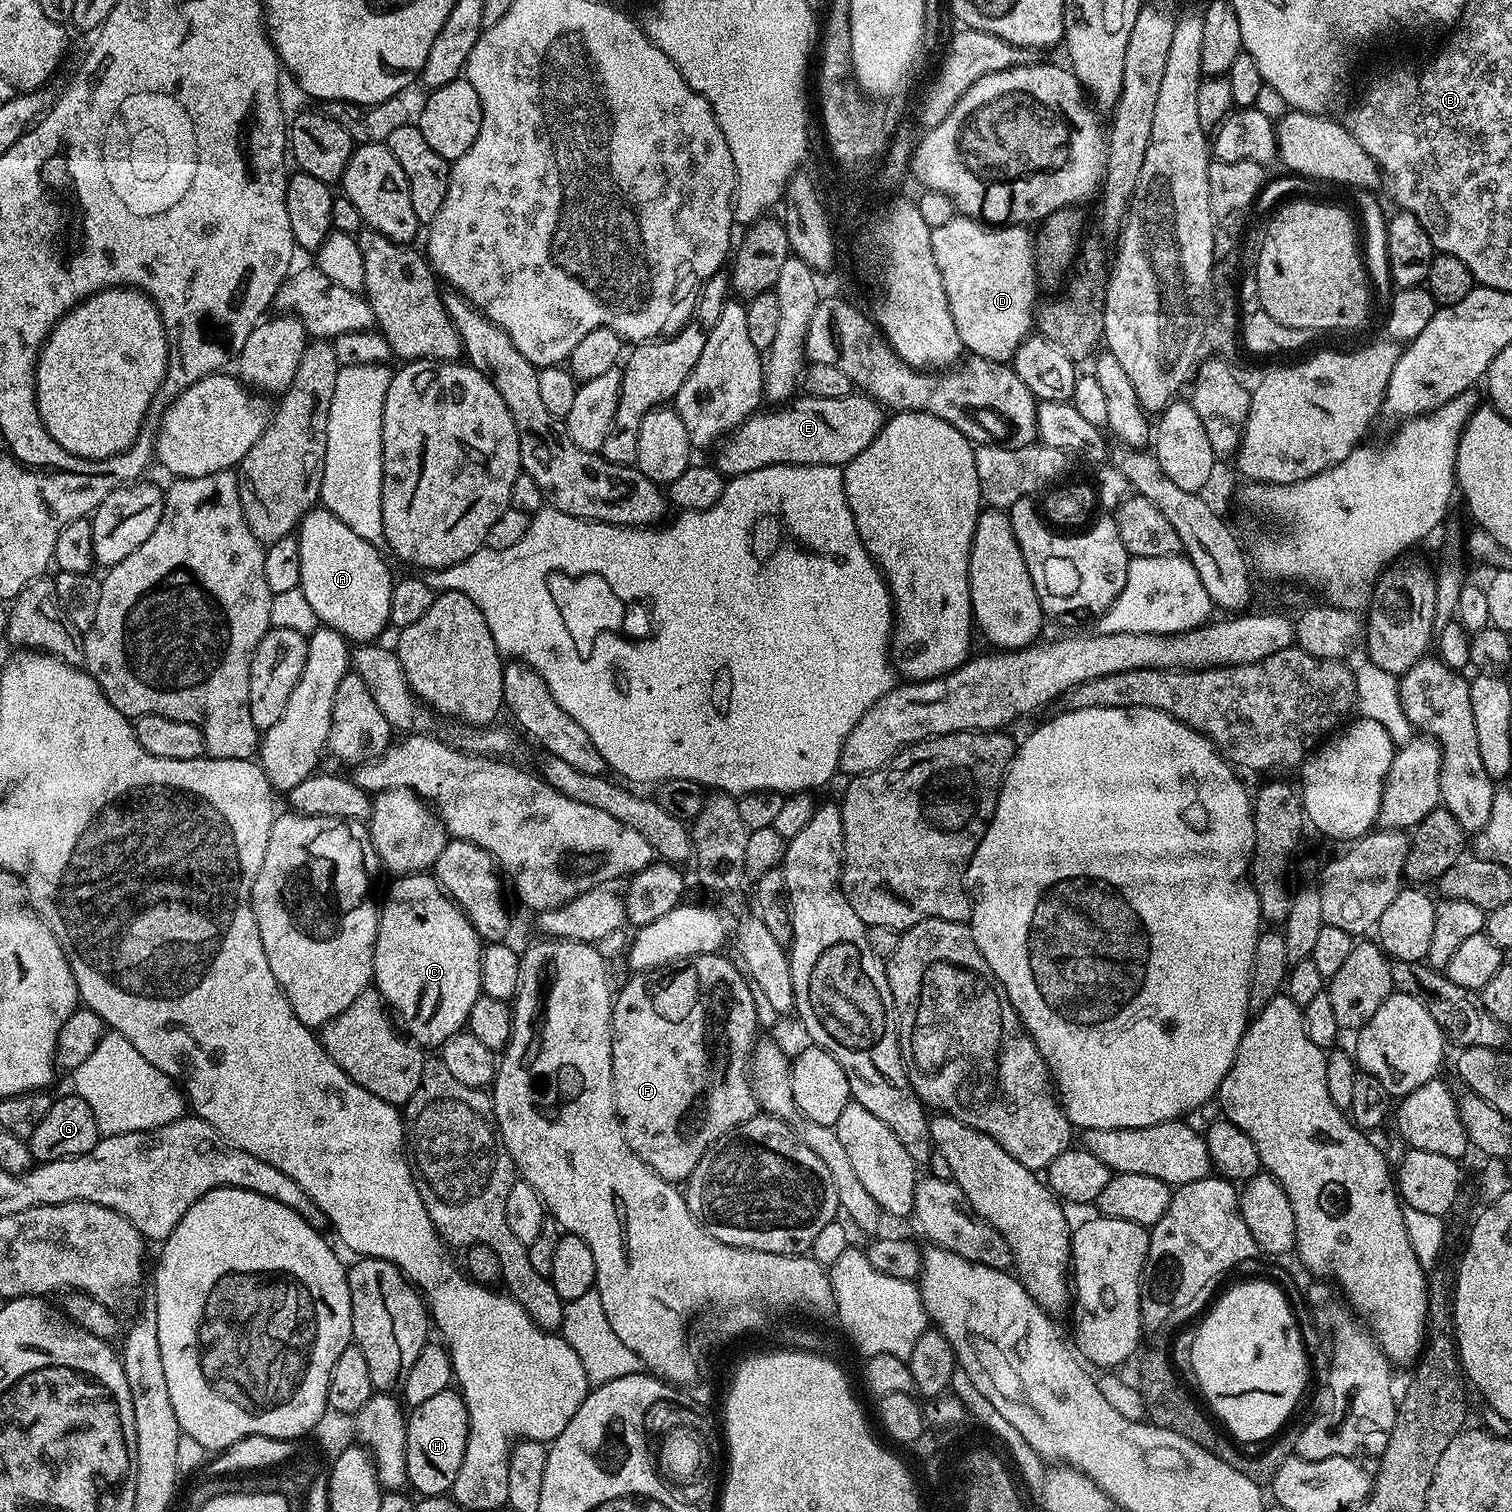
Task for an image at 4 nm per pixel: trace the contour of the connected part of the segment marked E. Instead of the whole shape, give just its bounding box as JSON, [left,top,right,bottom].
[715,394,886,477]

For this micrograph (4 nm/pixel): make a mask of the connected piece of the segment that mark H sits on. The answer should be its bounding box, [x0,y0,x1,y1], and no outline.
[407,1387,468,1497]

